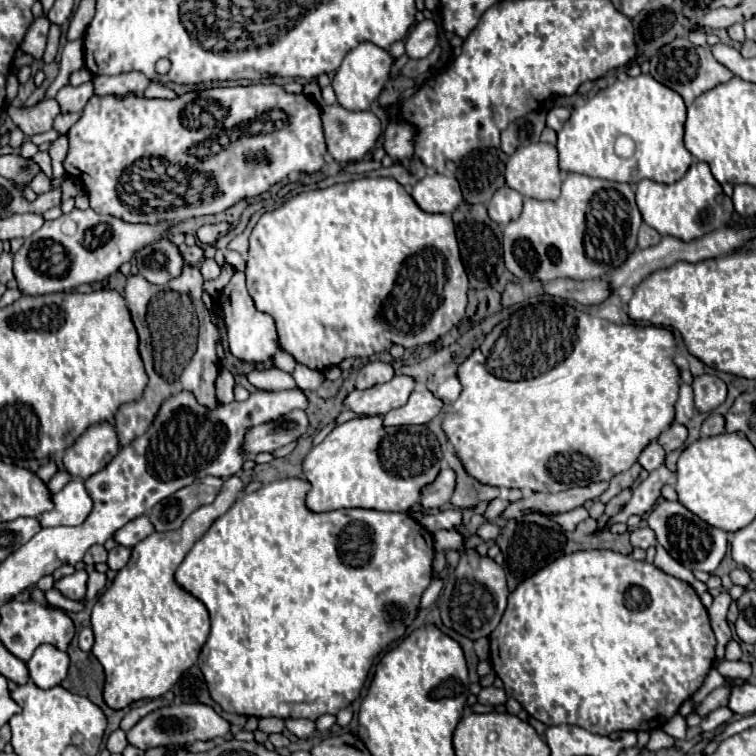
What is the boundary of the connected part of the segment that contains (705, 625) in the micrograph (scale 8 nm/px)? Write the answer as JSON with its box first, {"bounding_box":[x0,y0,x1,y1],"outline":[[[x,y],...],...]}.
{"bounding_box":[489,551,717,735],"outline":[[[575,551],[543,567],[539,573],[523,581],[509,595],[503,621],[499,623],[499,629],[491,633],[489,639],[491,639],[491,663],[497,675],[503,679],[507,695],[517,699],[531,717],[539,719],[545,725],[563,725],[563,723],[579,725],[599,735],[611,735],[613,731],[653,731],[663,727],[679,711],[683,701],[687,701],[703,685],[703,679],[711,669],[717,645],[713,629],[709,625],[707,609],[703,607],[701,599],[697,597],[695,589],[689,583],[663,573],[651,563],[641,563],[629,555],[621,555],[615,551]]]}

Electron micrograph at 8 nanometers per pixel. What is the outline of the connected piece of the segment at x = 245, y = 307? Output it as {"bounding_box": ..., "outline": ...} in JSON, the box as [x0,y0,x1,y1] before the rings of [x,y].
{"bounding_box":[221,271,279,363],"outline":[[[235,271],[231,281],[223,287],[221,305],[223,305],[223,319],[225,319],[225,327],[227,327],[231,353],[241,361],[251,361],[251,363],[265,363],[265,361],[273,359],[273,355],[279,351],[279,337],[277,337],[275,321],[271,315],[257,311],[251,295],[245,287],[243,271]]]}

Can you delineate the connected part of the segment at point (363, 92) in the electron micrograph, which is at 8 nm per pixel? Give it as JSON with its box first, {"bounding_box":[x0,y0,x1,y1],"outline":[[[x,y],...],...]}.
{"bounding_box":[331,43,393,111],"outline":[[[363,43],[355,47],[351,53],[347,53],[341,67],[335,71],[331,79],[331,87],[337,95],[337,103],[349,111],[369,109],[369,105],[379,97],[383,85],[389,81],[387,69],[391,69],[391,61],[393,57],[385,49],[379,49],[377,45],[371,43]]]}

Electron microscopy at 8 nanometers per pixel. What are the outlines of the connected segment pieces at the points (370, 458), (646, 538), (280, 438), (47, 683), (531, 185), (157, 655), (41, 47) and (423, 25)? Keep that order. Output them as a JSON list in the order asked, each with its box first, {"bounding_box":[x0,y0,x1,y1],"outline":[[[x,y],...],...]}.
[{"bounding_box":[303,415,439,513],"outline":[[[379,415],[355,417],[337,425],[307,453],[303,461],[303,473],[311,483],[307,507],[317,513],[343,507],[407,513],[419,501],[421,489],[439,475],[439,459],[439,441],[427,425],[385,427]]]},{"bounding_box":[631,527,655,549],"outline":[[[639,527],[631,533],[631,545],[633,547],[641,547],[641,549],[647,549],[651,545],[655,545],[655,535],[651,533],[651,529],[647,527]]]},{"bounding_box":[245,409,309,455],"outline":[[[295,409],[295,411],[279,417],[277,421],[263,423],[263,425],[249,429],[249,433],[245,437],[245,451],[249,455],[257,455],[263,451],[271,453],[271,451],[299,439],[307,431],[307,427],[309,427],[309,419],[307,419],[305,411]]]},{"bounding_box":[27,645,70,689],"outline":[[[39,645],[33,657],[27,661],[29,675],[35,685],[41,689],[51,689],[67,677],[70,658],[65,651],[55,649],[53,645]]]},{"bounding_box":[505,143,561,201],"outline":[[[535,143],[517,149],[507,161],[505,179],[507,185],[523,197],[539,201],[557,199],[561,193],[561,171],[555,145]]]},{"bounding_box":[91,475,243,709],"outline":[[[233,475],[225,479],[215,501],[191,513],[191,517],[187,517],[187,521],[179,529],[163,533],[155,531],[143,541],[139,541],[131,551],[129,563],[115,575],[111,587],[97,599],[91,613],[91,627],[95,633],[95,645],[91,651],[105,669],[103,697],[111,709],[123,709],[133,701],[153,699],[167,693],[177,683],[181,673],[197,663],[199,651],[209,635],[209,613],[207,607],[197,597],[193,597],[191,593],[187,593],[183,587],[177,585],[173,575],[183,557],[195,545],[195,541],[211,527],[215,519],[219,519],[235,503],[241,491],[243,491],[243,481]]]},{"bounding_box":[21,15,49,57],"outline":[[[45,15],[37,17],[31,27],[27,29],[27,35],[21,43],[21,49],[25,53],[31,53],[33,57],[43,57],[45,53],[45,45],[47,45],[47,33],[49,33],[49,19]]]},{"bounding_box":[405,19,437,59],"outline":[[[431,19],[415,23],[405,39],[405,51],[411,59],[427,57],[435,45],[437,45],[437,27]]]}]

